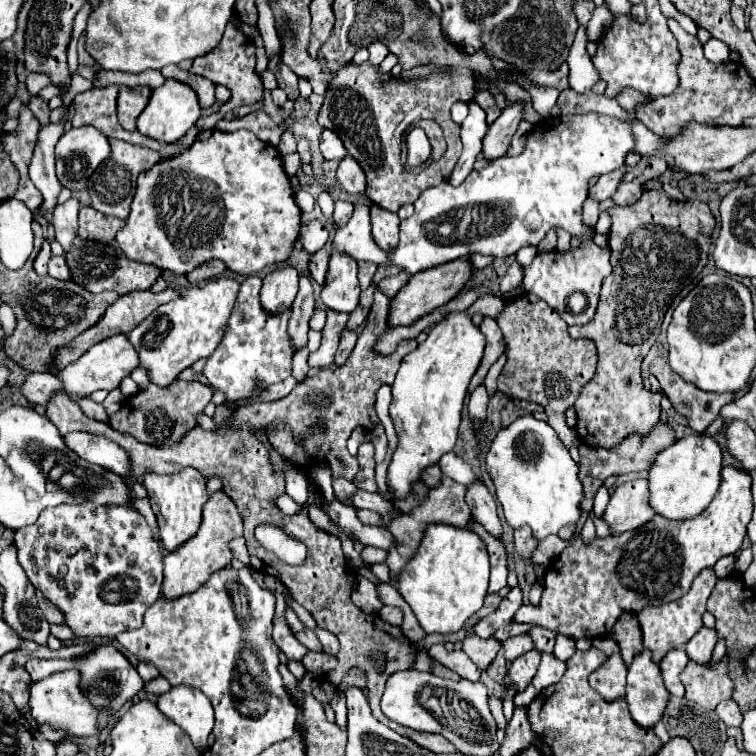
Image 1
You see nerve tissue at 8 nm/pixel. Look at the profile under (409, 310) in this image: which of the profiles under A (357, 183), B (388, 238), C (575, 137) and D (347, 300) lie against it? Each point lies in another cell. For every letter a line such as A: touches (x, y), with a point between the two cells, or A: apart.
A: apart
B: apart
C: touches (439, 265)
D: apart

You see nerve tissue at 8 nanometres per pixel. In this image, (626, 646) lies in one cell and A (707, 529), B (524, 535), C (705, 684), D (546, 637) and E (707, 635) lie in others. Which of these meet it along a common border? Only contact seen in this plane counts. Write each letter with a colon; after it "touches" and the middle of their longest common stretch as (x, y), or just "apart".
A: touches (619, 617)
B: apart
C: apart
D: apart
E: apart

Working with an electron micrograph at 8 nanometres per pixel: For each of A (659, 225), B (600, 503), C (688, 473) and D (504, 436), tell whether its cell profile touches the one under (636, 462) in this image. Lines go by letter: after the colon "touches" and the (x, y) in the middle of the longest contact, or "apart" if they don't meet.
A: touches (621, 442)
B: touches (594, 496)
C: touches (657, 454)
D: touches (581, 485)

